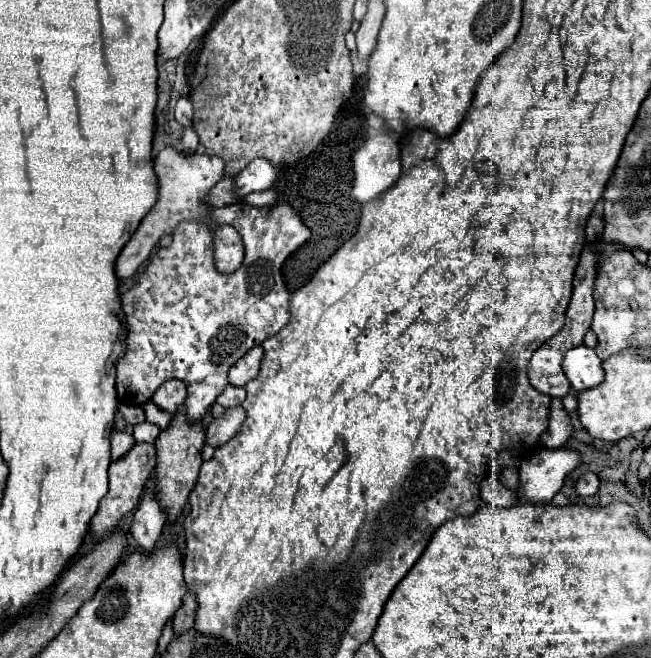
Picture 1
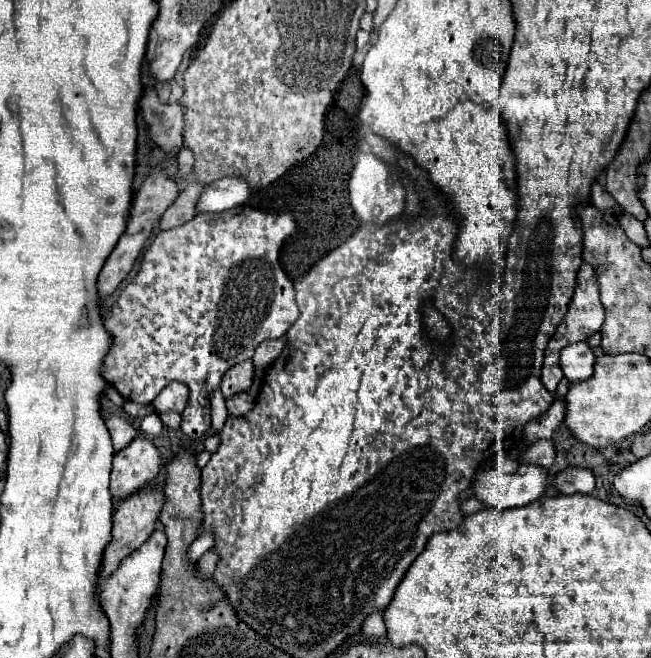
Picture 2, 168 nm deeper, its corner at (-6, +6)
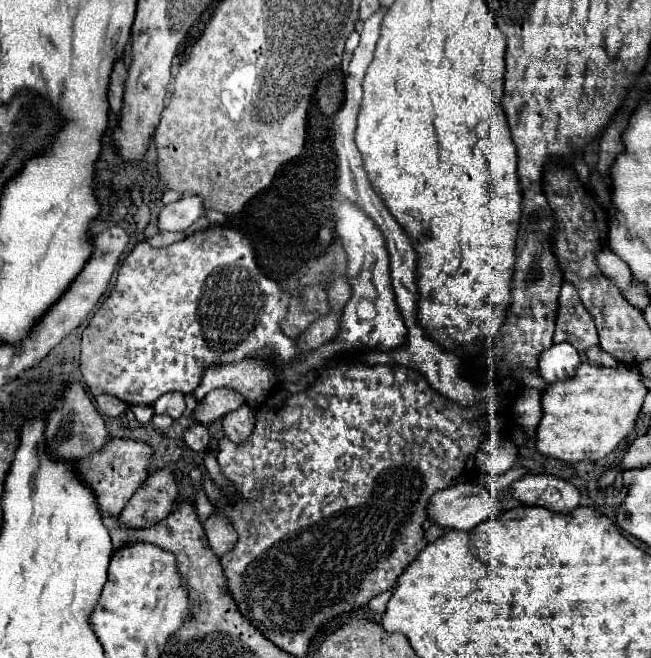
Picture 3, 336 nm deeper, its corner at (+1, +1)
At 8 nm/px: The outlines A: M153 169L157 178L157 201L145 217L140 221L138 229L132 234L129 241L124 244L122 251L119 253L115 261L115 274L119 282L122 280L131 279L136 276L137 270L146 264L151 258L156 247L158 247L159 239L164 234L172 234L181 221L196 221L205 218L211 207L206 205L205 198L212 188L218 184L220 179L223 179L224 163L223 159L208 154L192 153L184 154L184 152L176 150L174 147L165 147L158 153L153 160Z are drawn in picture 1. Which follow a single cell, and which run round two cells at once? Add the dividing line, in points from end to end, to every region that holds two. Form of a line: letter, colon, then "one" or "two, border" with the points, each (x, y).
A: one

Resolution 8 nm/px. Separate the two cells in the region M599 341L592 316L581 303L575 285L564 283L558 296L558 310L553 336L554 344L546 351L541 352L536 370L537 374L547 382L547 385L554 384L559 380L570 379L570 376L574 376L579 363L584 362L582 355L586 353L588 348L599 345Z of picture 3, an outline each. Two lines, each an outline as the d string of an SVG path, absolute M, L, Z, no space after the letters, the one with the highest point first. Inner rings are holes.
M564 283L559 291L553 343L568 342L584 355L588 348L599 345L597 329L574 284Z
M554 343L546 351L541 352L536 371L547 385L550 385L559 380L570 379L582 362L582 354L578 353L572 344Z

